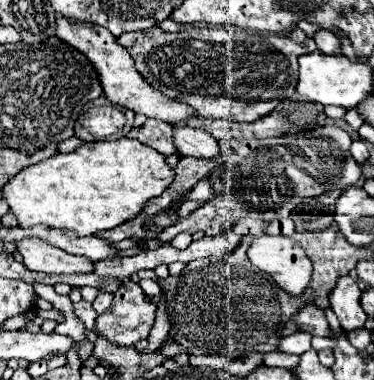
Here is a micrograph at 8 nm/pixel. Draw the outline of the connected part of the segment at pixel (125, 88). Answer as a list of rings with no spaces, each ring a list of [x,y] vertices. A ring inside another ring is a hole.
[[[59,17],[57,19],[57,37],[61,41],[67,41],[71,47],[79,49],[93,63],[93,67],[99,73],[103,93],[111,103],[121,105],[125,109],[131,109],[133,113],[143,113],[145,117],[165,121],[165,123],[179,123],[179,121],[185,121],[189,117],[197,117],[195,109],[189,109],[189,105],[173,101],[173,99],[165,97],[161,91],[153,89],[137,73],[129,51],[125,47],[121,47],[117,43],[117,39],[107,29],[101,29],[99,25],[85,25],[85,21],[69,21],[67,17]]]

